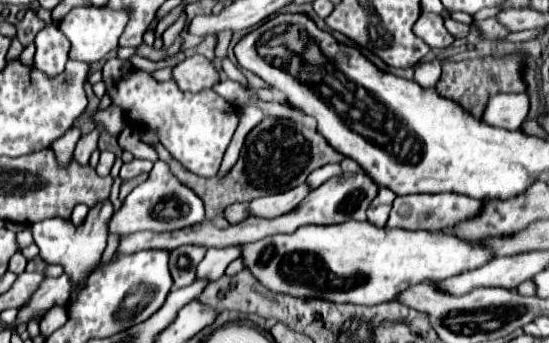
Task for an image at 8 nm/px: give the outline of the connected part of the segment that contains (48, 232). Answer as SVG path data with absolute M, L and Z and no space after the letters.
M100 201L88 211L88 217L80 227L64 219L44 219L32 223L30 231L34 243L40 249L40 257L48 263L62 265L68 275L80 279L80 275L84 275L84 271L88 271L92 263L98 263L102 259L102 253L106 249L106 239L108 239L108 219L112 217L112 213L114 213L114 205L110 201Z

